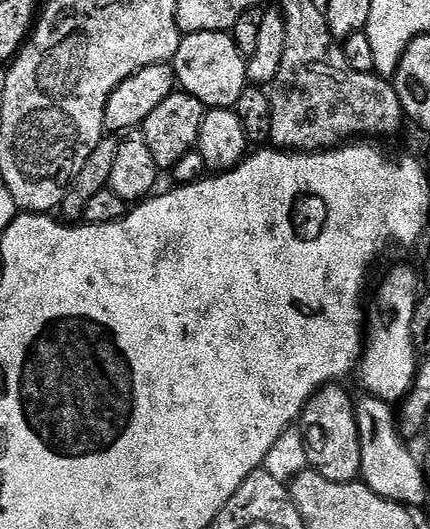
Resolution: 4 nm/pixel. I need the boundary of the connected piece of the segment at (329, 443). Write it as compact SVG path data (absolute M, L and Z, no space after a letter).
M342 385L322 387L308 402L306 402L306 408L303 409L300 416L300 430L306 439L307 464L309 464L313 470L318 471L320 473L320 477L328 477L328 481L336 481L337 483L353 483L359 478L359 476L361 476L362 462L360 461L360 437L358 436L358 416L356 414L356 403L353 398L350 400L349 393L342 388Z

